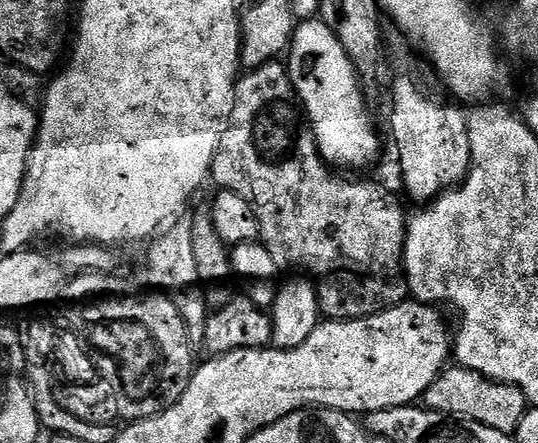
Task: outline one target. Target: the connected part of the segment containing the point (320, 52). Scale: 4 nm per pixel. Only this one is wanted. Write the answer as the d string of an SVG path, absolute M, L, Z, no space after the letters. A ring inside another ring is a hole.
M320 18L306 20L296 25L293 42L287 53L289 77L301 99L302 109L309 121L309 127L317 135L317 145L321 147L321 156L338 169L365 168L381 152L381 140L369 121L369 108L365 105L365 96L361 93L363 81L357 74L357 67L351 63L347 50L337 42L333 31Z

